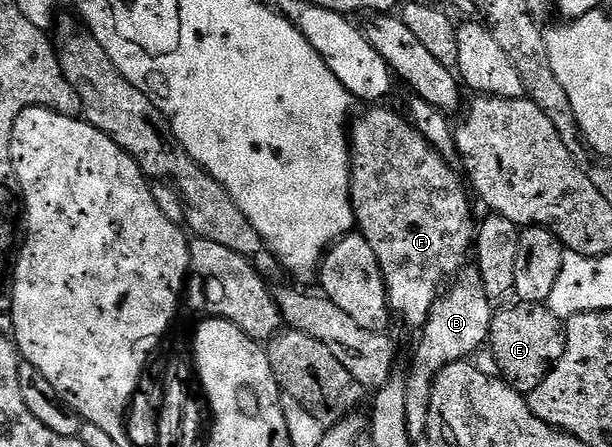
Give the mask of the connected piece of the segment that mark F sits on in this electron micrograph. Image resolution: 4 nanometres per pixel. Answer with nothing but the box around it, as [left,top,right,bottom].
[349,107,477,327]

